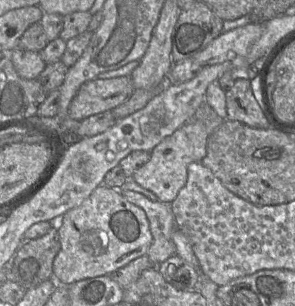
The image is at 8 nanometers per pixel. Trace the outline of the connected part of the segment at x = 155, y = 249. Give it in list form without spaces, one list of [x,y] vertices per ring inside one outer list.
[[[118,189],[130,203],[142,209],[149,223],[152,236],[147,256],[154,267],[176,255],[172,234],[176,230],[171,203],[150,201],[144,195],[131,190]]]

